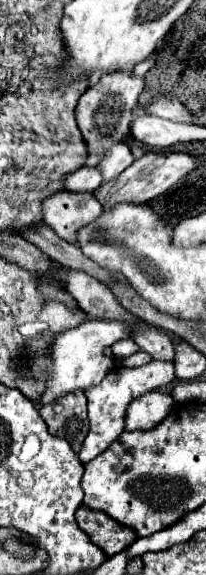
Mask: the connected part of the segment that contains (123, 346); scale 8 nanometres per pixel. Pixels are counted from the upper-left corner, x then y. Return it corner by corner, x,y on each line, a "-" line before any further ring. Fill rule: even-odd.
131,338
119,340
119,342
113,344
111,348
113,348
113,356
115,356
115,358
127,358
127,356
131,356
131,354
135,354
135,352
141,350

